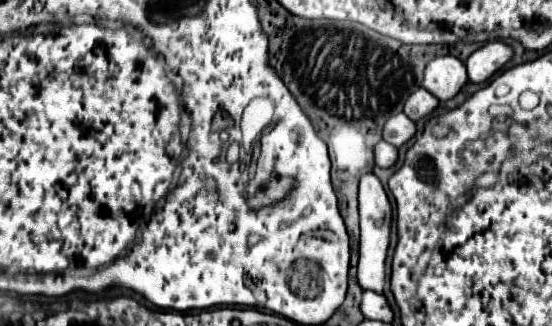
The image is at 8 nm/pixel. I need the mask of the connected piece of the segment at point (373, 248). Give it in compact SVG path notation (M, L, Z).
M373 173L361 175L359 181L359 217L361 217L361 239L359 239L357 281L363 289L381 293L385 285L385 259L391 239L391 205L381 181Z

